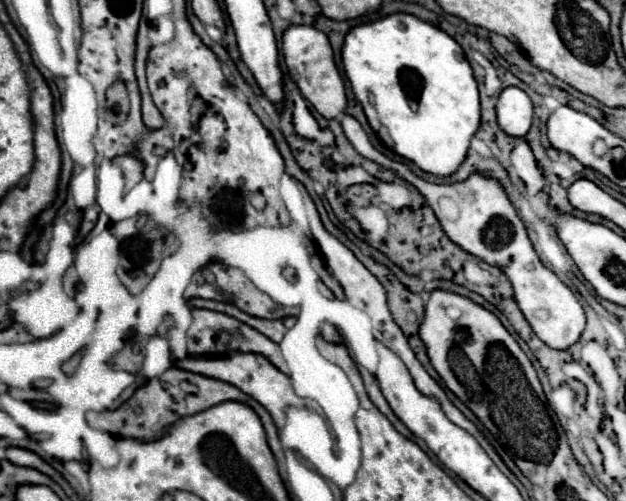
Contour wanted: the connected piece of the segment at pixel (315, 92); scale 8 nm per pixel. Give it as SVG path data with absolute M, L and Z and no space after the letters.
M290 25L284 31L282 37L282 53L286 67L298 85L300 93L312 103L312 107L324 117L324 119L334 119L346 109L346 93L344 93L344 81L334 65L334 53L328 43L328 37L318 31L310 29L308 25Z

